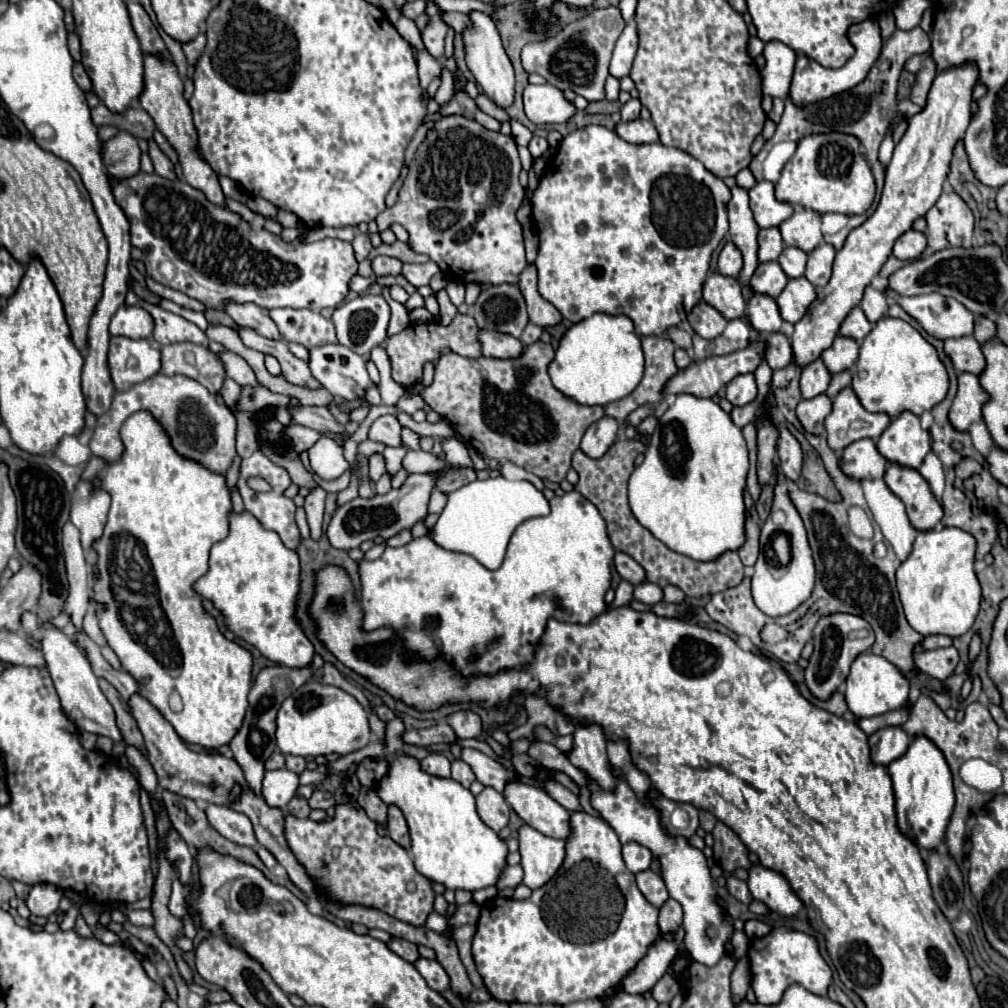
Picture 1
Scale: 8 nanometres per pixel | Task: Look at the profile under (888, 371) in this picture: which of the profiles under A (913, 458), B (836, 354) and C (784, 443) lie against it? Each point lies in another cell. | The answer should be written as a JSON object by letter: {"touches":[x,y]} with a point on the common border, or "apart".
{"A":{"touches":[905,410]},"B":{"touches":[857,357]},"C":"apart"}

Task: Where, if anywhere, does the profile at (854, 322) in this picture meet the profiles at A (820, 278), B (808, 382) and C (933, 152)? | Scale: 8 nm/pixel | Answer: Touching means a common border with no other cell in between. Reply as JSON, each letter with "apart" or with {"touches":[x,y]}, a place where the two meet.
{"A":"apart","B":"apart","C":{"touches":[845,317]}}

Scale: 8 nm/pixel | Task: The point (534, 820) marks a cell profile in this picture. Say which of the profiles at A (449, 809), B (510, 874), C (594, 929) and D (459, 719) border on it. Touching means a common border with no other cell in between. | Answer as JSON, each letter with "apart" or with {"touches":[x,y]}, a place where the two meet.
{"A":"apart","B":"apart","C":{"touches":[570,825]},"D":"apart"}

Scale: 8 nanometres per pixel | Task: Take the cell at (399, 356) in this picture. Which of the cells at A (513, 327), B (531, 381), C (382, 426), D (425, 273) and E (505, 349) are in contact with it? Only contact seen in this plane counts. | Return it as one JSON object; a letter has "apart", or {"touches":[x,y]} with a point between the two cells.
{"A":{"touches":[475,321]},"B":{"touches":[465,356]},"C":"apart","D":"apart","E":{"touches":[480,343]}}

